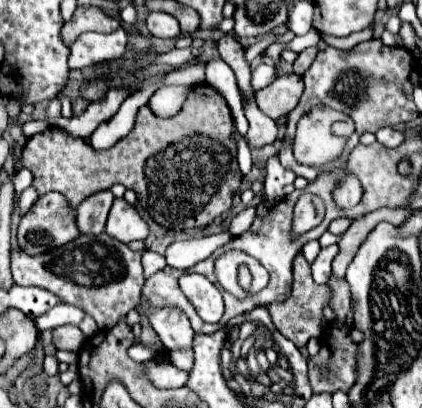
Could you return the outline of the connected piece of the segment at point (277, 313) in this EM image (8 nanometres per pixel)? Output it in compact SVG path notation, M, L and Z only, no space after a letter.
M299 253L293 261L293 291L291 291L289 299L283 301L283 303L271 303L267 309L269 309L269 315L271 315L271 321L273 321L275 329L283 337L293 341L295 347L301 349L301 347L307 345L307 341L311 337L321 335L321 331L323 331L323 327L321 327L323 307L329 305L329 299L331 299L331 291L327 291L327 285L315 285L313 283L309 263L305 261L303 253Z

